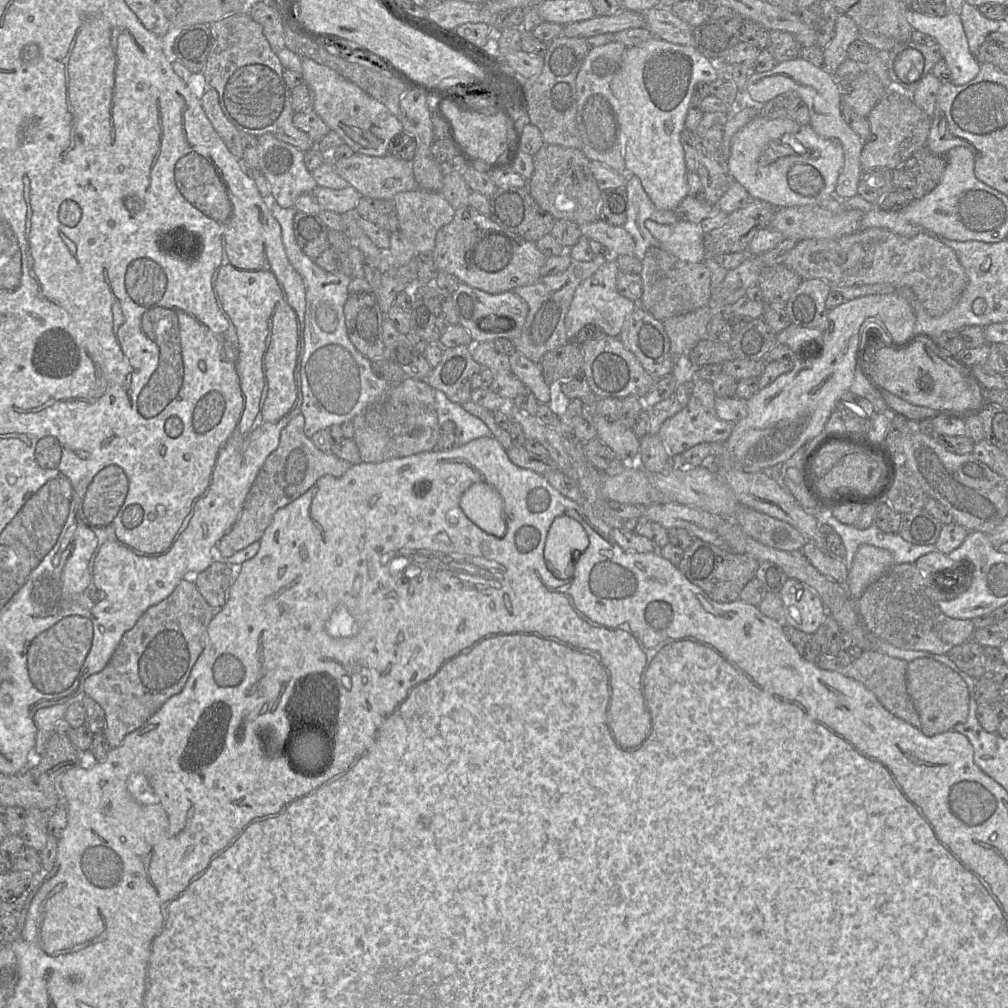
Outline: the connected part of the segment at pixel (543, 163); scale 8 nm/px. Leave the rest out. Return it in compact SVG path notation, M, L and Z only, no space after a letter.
M545 144L533 156L534 171L527 189L537 204L555 220L564 219L578 225L599 220L601 189L590 169L590 160L575 148Z

